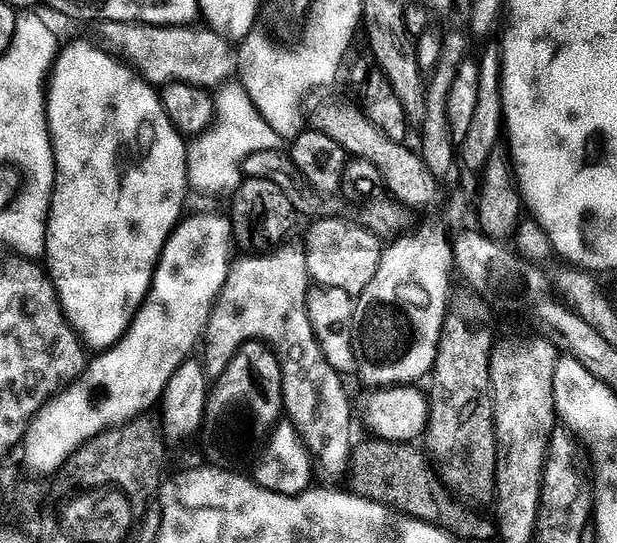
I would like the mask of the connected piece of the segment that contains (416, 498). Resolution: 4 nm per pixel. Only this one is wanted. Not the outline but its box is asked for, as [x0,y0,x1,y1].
[348,437,442,525]

